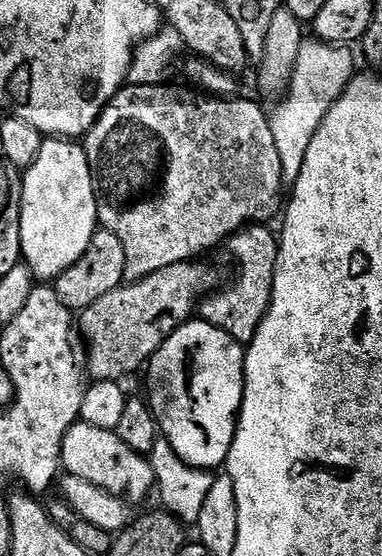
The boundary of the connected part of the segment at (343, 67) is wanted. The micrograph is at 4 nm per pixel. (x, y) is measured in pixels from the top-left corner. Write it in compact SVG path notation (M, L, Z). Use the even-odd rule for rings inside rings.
M309 41L300 53L300 61L296 66L290 92L283 99L284 107L280 110L280 122L275 127L276 143L284 160L285 171L297 169L298 163L308 153L310 144L324 123L332 106L344 95L353 77L356 62L352 59L351 49L340 44ZM293 169L293 170L292 170Z

